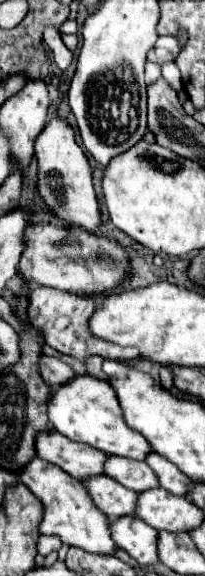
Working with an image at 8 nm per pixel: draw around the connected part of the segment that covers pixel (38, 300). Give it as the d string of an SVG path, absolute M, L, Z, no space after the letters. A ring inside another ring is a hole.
M39 286L29 294L27 320L35 330L39 330L43 334L43 338L49 346L53 346L55 350L59 350L63 354L79 358L79 360L85 360L91 354L99 354L99 356L111 358L111 360L119 360L119 358L129 360L129 358L139 356L137 348L121 348L121 346L109 344L105 340L93 338L89 334L89 328L87 328L87 320L93 314L93 310L95 310L95 300L91 300L91 298L81 298L77 294Z

